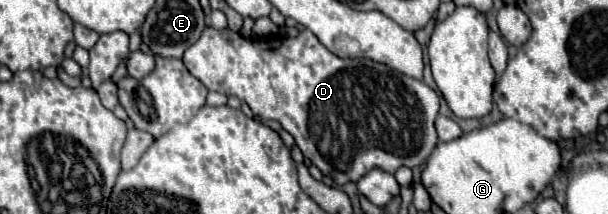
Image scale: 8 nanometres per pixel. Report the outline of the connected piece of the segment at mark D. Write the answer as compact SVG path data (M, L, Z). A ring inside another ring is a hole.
M206 27L200 39L186 49L182 61L208 91L236 95L246 101L260 119L268 121L272 117L280 121L282 127L292 133L304 157L324 175L332 177L336 185L358 181L370 169L384 169L388 173L396 173L398 167L414 169L428 159L438 143L434 121L440 99L434 89L370 59L342 59L330 53L308 29L300 31L294 39L270 37L270 41L264 41L246 39L230 29Z

